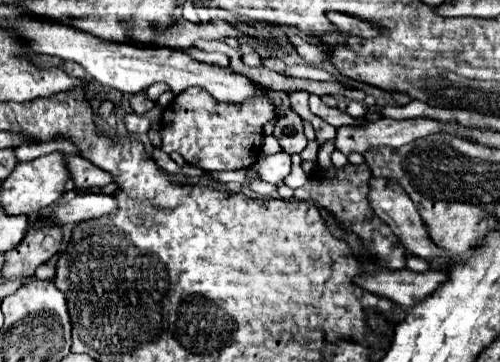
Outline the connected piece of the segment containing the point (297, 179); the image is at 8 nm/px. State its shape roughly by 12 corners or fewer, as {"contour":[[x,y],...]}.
{"contour":[[300,154],[292,155],[292,173],[284,179],[290,189],[304,187],[310,177],[300,169]]}

